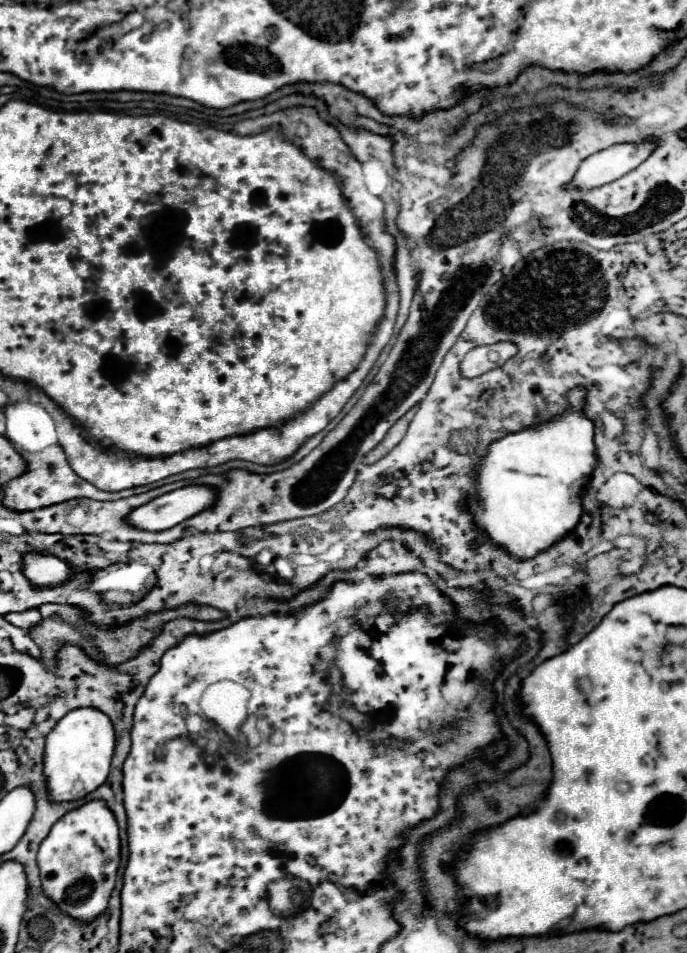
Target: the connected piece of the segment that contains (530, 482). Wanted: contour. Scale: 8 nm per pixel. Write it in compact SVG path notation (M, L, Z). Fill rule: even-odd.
M572 387L566 393L568 409L550 421L540 421L534 427L524 427L518 433L506 433L488 445L486 455L474 465L474 489L468 499L460 501L460 509L468 509L478 527L478 543L488 541L494 547L504 549L514 561L526 561L538 553L548 551L554 543L562 541L578 525L582 517L582 495L590 481L596 463L594 447L594 421L584 413L586 389Z

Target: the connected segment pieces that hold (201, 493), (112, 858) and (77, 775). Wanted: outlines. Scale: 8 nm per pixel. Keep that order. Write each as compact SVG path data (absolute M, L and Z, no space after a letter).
M190 485L164 493L128 513L126 523L144 531L164 531L214 503L216 491L204 485Z
M90 801L70 811L42 841L36 861L42 891L60 909L60 913L80 923L92 923L108 907L120 865L120 835L112 811L104 801Z
M82 707L64 715L46 737L42 773L46 777L48 799L54 803L76 801L96 791L110 773L114 743L112 721L102 711Z

